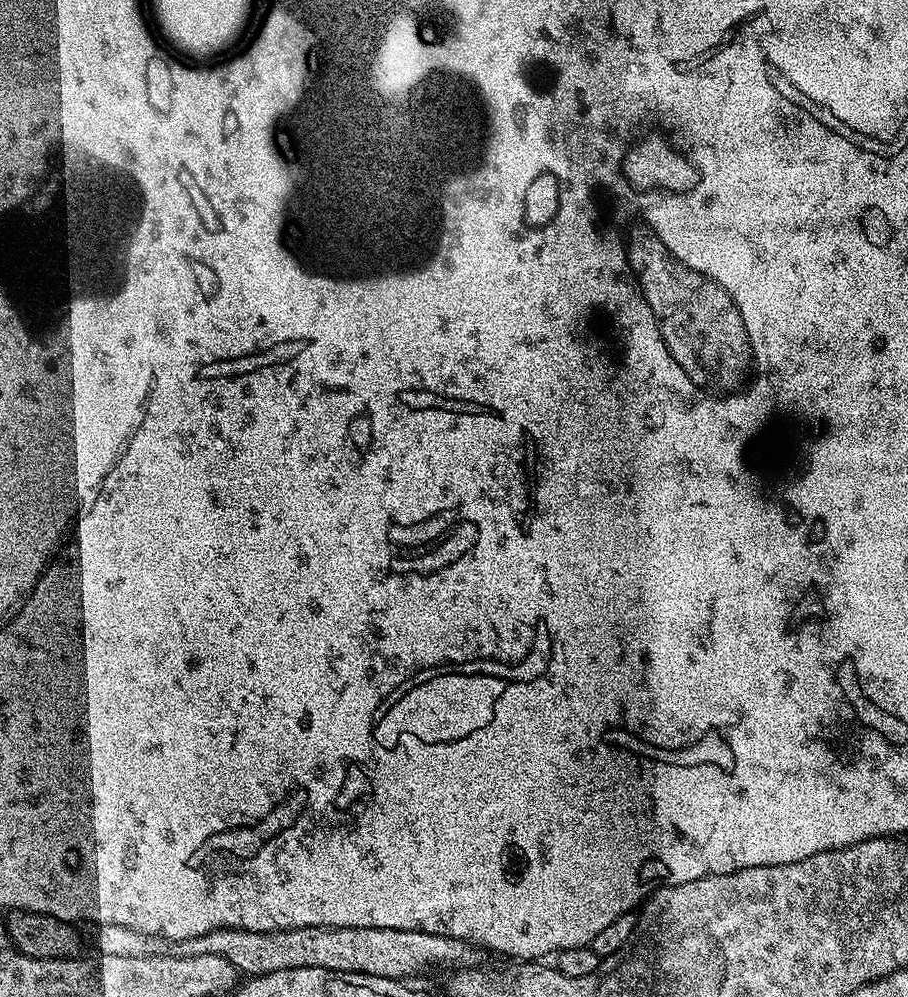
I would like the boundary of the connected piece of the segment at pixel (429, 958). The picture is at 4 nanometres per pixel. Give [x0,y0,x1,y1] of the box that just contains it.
[171,928,454,981]

